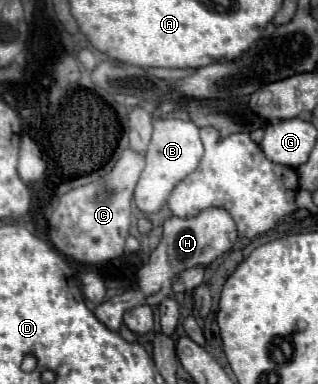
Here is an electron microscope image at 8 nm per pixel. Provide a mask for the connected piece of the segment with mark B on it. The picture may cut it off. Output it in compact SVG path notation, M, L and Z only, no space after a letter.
M161 118L153 122L153 138L147 148L147 164L139 176L139 182L135 186L135 206L143 214L155 214L159 212L173 188L191 174L203 156L203 144L199 138L199 128L181 118Z

